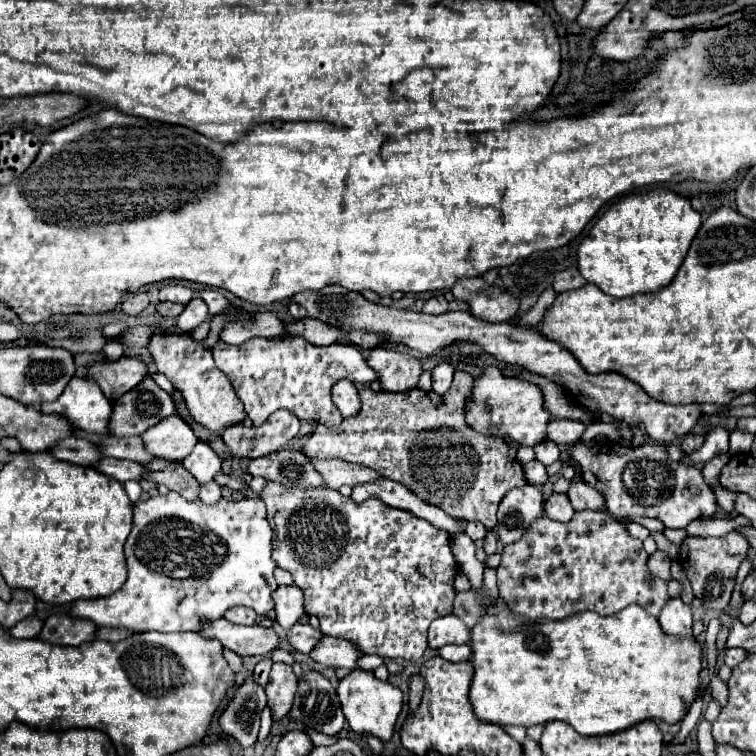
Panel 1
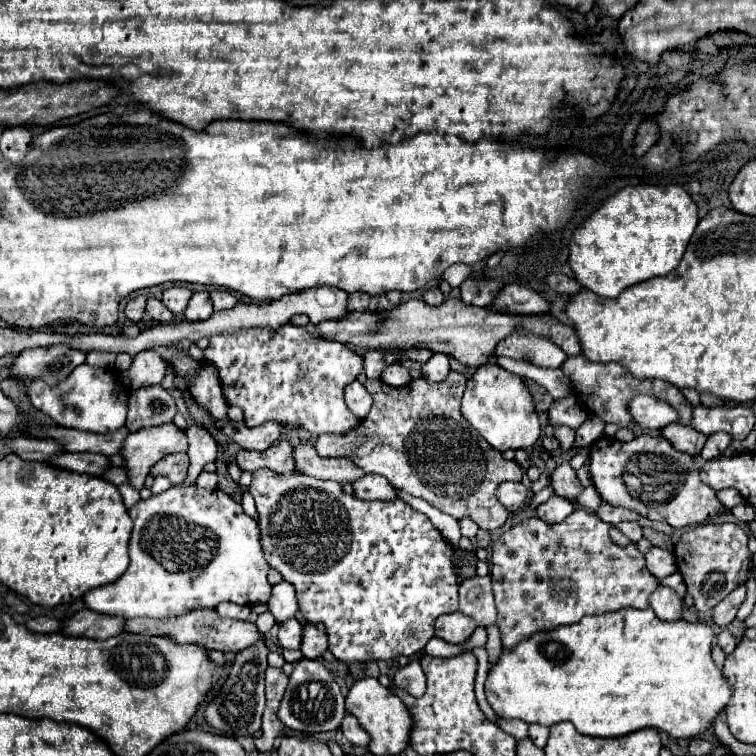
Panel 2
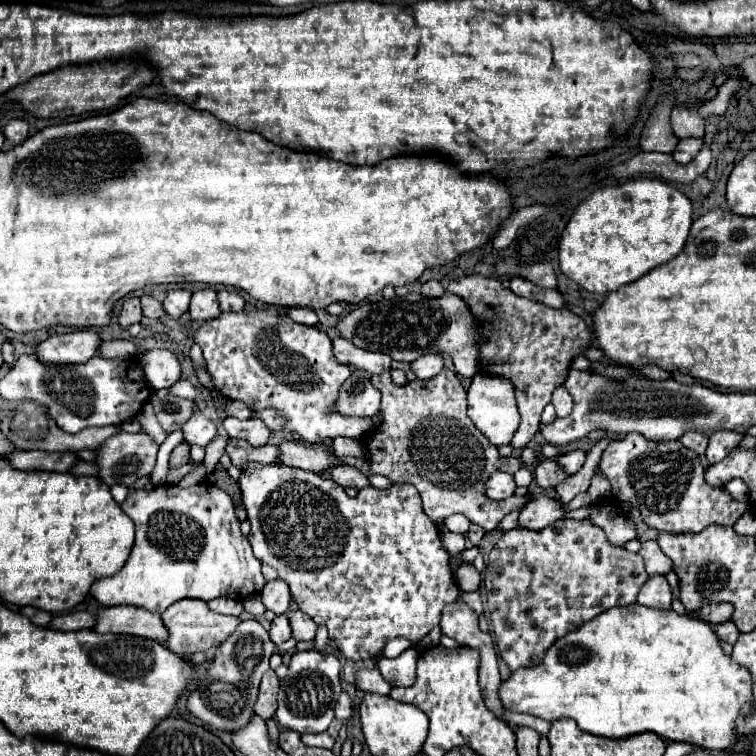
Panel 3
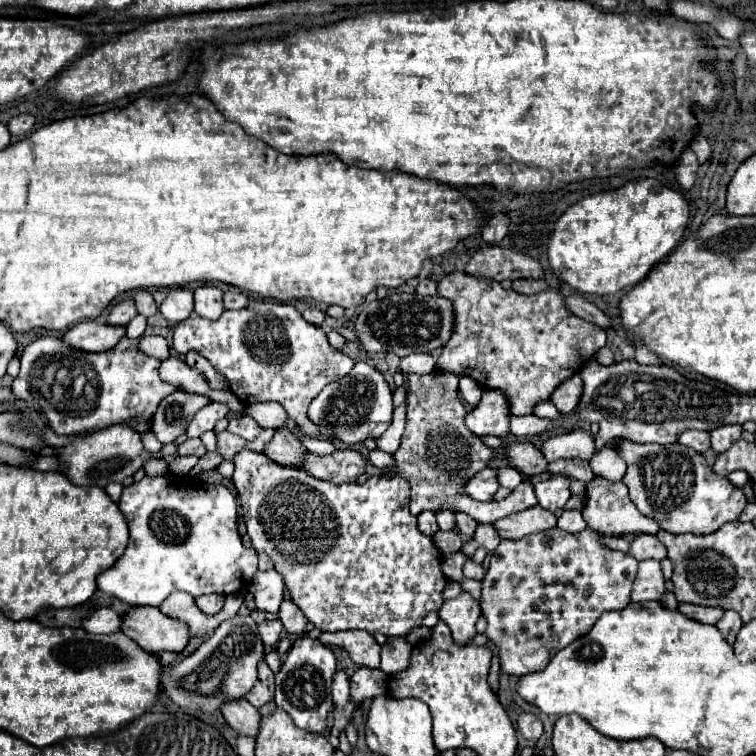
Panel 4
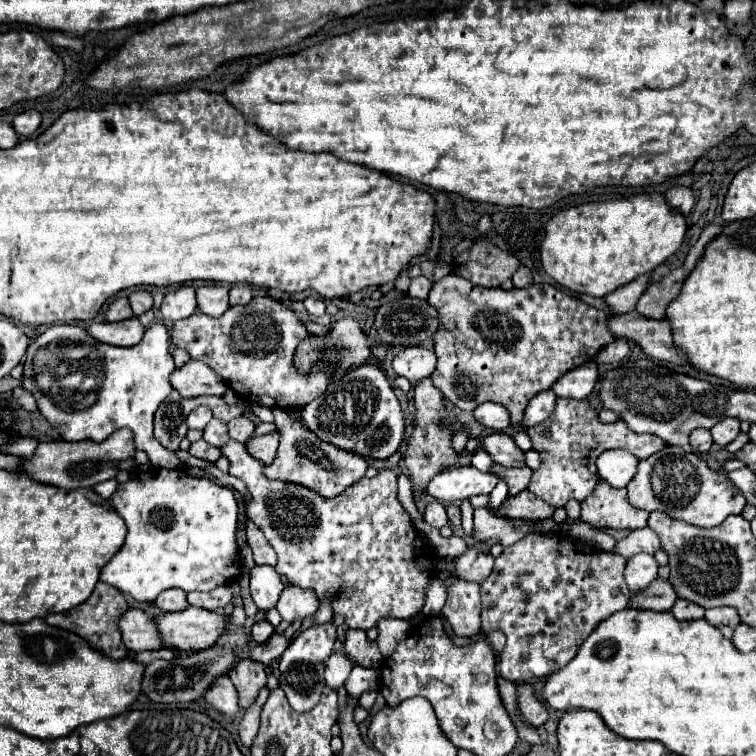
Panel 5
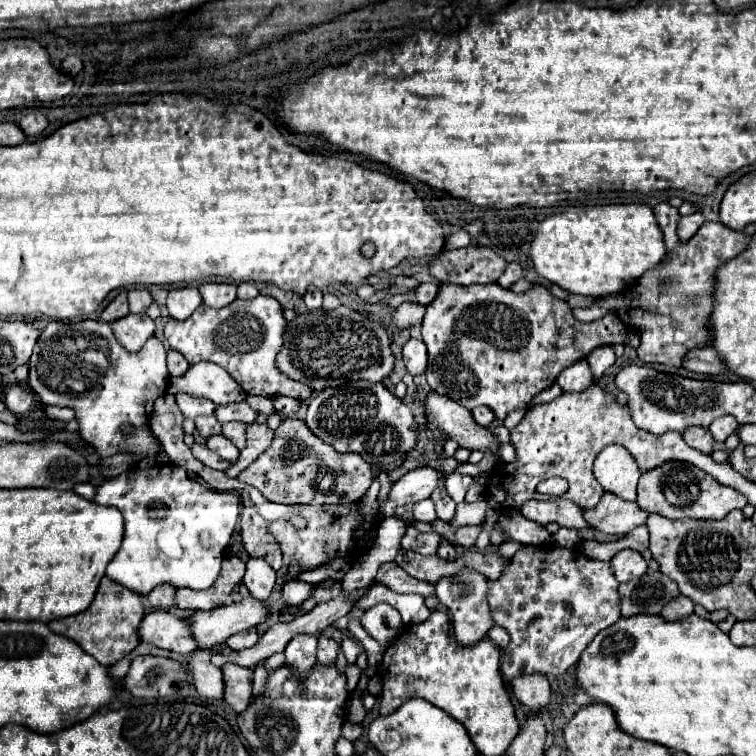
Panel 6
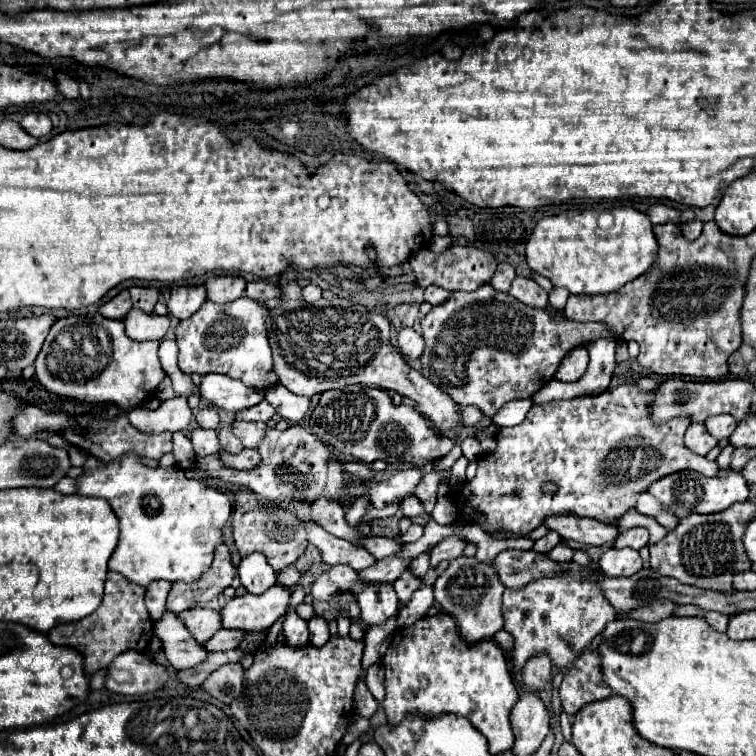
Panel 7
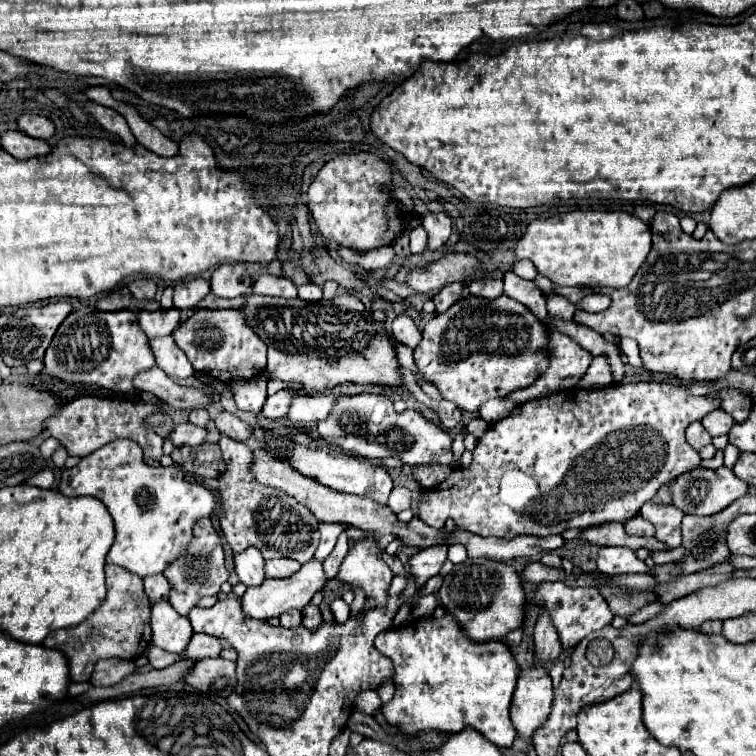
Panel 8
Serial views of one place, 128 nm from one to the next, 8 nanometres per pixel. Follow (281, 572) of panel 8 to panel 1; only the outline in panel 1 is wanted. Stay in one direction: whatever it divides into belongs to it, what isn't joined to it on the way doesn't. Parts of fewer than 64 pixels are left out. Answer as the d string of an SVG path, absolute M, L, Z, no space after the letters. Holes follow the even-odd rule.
M324 636L320 640L320 644L312 650L310 658L324 666L330 666L330 668L356 670L362 656L360 656L360 652L356 652L356 648L352 648L352 644L348 644L348 640Z

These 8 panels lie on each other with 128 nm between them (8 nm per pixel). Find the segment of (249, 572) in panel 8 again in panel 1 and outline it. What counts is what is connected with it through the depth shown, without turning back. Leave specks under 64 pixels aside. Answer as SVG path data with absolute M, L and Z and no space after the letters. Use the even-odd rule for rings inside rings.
M278 586L272 594L276 602L276 622L286 630L292 628L304 616L304 592L298 586Z

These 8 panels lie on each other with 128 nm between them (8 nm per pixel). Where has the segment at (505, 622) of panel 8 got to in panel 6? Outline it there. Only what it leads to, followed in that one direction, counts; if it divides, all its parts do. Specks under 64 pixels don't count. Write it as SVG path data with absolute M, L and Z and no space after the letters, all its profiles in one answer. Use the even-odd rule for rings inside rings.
M460 572L456 576L446 576L440 582L436 582L436 596L450 612L454 636L460 644L466 644L466 646L476 644L492 628L494 622L492 622L492 616L488 610L486 592L488 592L488 578L480 576L478 572Z

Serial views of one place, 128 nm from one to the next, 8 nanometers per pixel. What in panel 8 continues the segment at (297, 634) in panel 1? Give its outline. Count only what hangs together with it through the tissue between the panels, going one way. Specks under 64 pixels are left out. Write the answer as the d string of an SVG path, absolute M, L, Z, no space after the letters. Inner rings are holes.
M194 634L188 644L188 650L184 652L184 656L180 656L180 660L216 658L216 656L220 656L220 652L222 652L222 640L218 640L214 636L206 636L206 634Z

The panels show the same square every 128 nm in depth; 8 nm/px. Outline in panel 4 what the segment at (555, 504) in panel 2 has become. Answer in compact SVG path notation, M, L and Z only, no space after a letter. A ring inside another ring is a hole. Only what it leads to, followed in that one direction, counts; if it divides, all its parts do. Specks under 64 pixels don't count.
M526 508L524 512L516 512L512 516L506 516L498 522L494 522L496 530L500 532L500 538L514 538L520 540L528 534L542 532L556 526L554 512L548 512L546 508Z

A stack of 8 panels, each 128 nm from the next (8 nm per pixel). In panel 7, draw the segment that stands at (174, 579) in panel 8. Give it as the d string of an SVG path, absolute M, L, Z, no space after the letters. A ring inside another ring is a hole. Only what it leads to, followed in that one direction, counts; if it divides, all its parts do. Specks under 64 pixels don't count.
M220 544L214 552L214 562L210 570L198 582L172 584L166 600L166 610L176 614L194 606L210 606L232 584L236 574L238 566L232 564L226 544Z

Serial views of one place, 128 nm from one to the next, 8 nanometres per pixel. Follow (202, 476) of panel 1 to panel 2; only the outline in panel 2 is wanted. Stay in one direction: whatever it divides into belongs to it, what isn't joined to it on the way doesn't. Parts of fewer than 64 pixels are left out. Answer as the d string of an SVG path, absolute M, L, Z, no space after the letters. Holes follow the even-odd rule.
M198 424L188 426L188 456L190 456L190 466L188 466L188 480L186 484L194 484L194 480L204 472L204 466L208 462L216 460L216 442L214 438Z

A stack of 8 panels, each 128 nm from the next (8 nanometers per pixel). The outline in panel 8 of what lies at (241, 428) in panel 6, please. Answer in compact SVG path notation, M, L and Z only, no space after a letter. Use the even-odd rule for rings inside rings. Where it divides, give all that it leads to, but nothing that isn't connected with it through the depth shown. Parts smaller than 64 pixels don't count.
M220 436L220 450L226 462L226 472L220 476L220 528L230 544L230 548L238 554L246 548L258 548L264 558L294 558L298 562L308 562L314 556L318 546L318 520L312 512L298 504L286 492L280 492L270 486L262 486L250 474L252 448L244 442L232 440L228 436Z

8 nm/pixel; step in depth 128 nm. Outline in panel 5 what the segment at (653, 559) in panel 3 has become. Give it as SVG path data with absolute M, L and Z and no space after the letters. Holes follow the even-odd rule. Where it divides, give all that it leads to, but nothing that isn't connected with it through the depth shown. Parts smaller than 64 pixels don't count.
M642 528L642 530L632 530L624 540L620 540L614 548L614 552L622 554L624 558L632 558L640 552L646 554L656 554L660 550L660 538L656 536L656 532L652 532L650 528Z

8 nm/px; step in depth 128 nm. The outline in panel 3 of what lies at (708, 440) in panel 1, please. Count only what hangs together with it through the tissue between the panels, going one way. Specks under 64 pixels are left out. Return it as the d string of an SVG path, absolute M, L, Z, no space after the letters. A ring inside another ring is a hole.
M728 430L714 432L710 436L710 444L708 444L708 450L706 450L708 462L714 464L714 462L724 460L738 446L740 440L742 440L742 434L738 434L738 432L728 432Z

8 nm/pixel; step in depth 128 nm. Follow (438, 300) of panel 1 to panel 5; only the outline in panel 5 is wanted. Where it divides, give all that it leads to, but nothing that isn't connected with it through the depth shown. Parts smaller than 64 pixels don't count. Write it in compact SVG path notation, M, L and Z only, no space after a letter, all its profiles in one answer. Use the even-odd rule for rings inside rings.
M418 276L418 278L412 278L412 284L410 284L408 294L426 300L428 294L430 294L430 288L432 288L432 280L428 280L426 276Z

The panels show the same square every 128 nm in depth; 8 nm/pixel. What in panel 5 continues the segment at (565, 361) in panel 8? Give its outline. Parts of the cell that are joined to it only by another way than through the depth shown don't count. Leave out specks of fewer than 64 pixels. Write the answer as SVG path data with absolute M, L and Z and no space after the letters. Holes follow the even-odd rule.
M588 362L568 374L564 374L552 390L556 392L558 398L572 398L572 400L584 400L596 386L598 382L598 364Z

